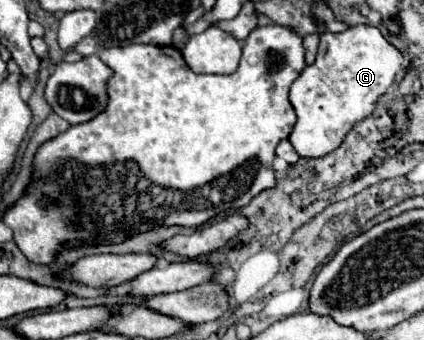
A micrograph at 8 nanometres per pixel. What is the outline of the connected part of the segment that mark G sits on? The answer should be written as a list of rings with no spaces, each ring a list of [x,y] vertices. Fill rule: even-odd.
[[[354,25],[342,33],[322,31],[316,61],[306,65],[290,87],[290,103],[298,121],[288,139],[296,153],[300,157],[324,157],[338,149],[348,131],[374,113],[380,95],[408,69],[404,53],[378,27]]]

